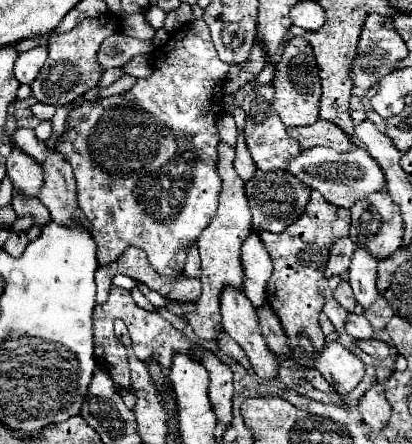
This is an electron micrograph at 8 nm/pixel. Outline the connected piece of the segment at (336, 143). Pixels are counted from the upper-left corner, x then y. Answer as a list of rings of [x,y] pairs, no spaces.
[[[318,119],[314,125],[294,127],[294,129],[288,127],[286,131],[288,131],[288,135],[292,139],[296,139],[300,143],[302,149],[310,149],[310,147],[316,147],[316,145],[322,145],[322,147],[330,147],[330,149],[336,149],[340,153],[346,153],[346,151],[356,147],[352,143],[352,139],[346,135],[346,131],[342,131],[332,121]]]

